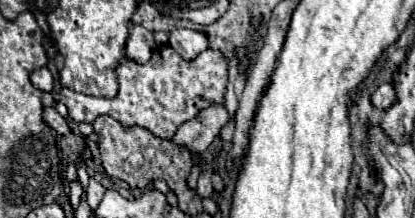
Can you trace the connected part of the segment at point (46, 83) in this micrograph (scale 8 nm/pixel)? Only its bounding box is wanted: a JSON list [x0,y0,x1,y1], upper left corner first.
[31,67,53,91]

